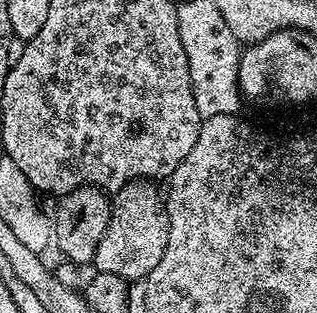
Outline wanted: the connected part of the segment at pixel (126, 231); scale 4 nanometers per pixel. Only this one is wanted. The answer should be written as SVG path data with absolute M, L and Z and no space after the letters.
M138 180L116 191L112 199L111 224L107 224L107 232L103 232L103 240L99 240L99 248L91 263L96 273L111 272L111 276L119 276L133 284L136 278L137 281L144 280L151 268L159 264L163 248L167 248L169 211L162 191L160 194L153 186L156 185L152 181Z

